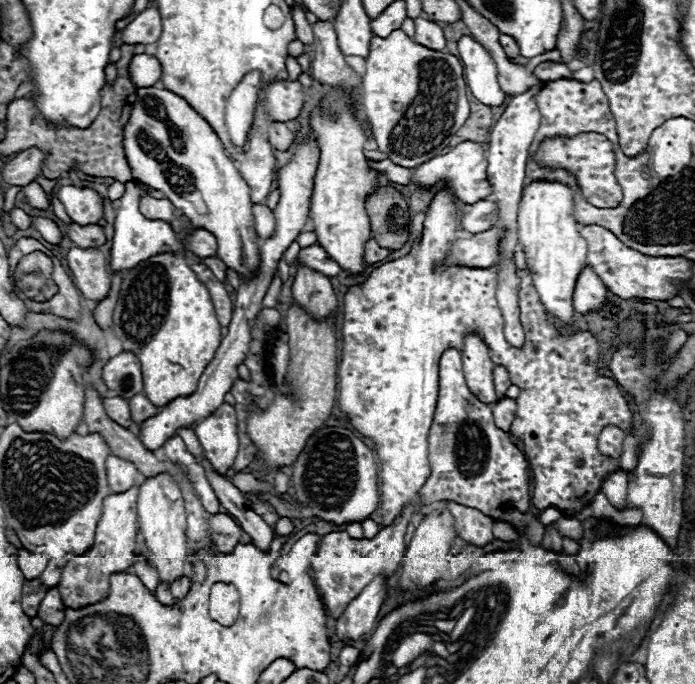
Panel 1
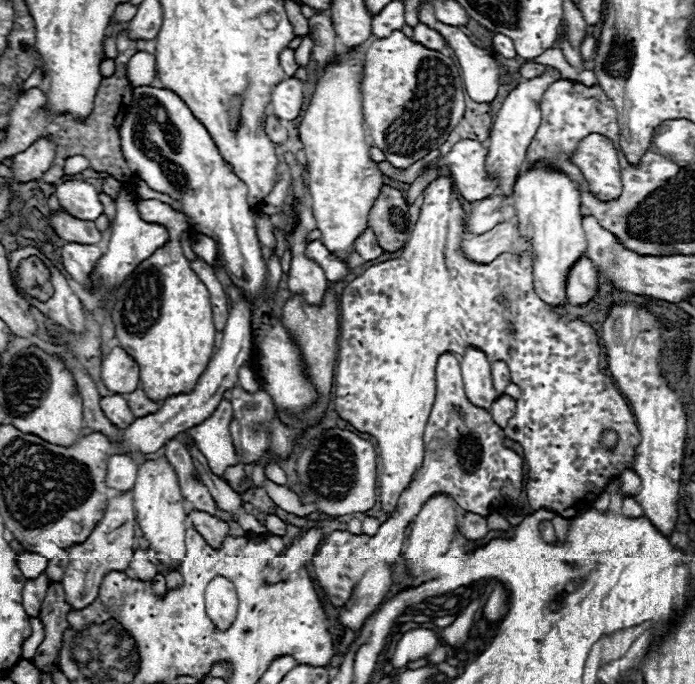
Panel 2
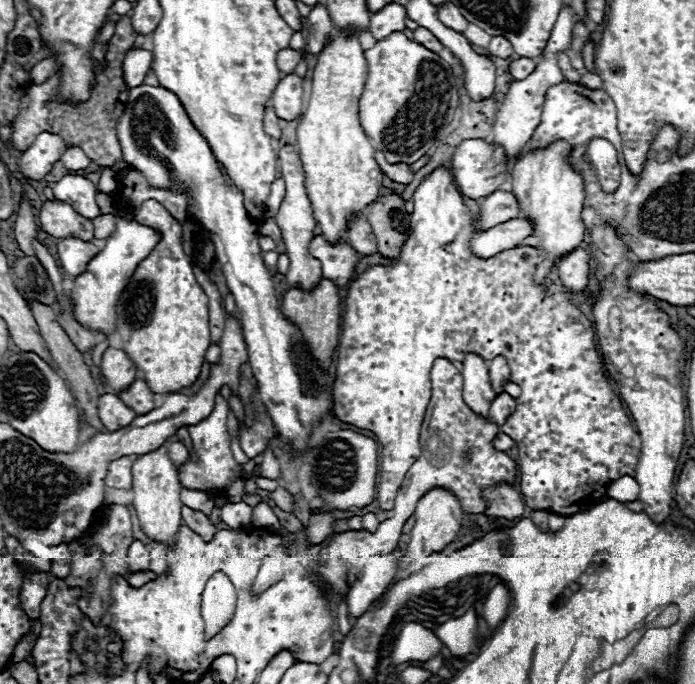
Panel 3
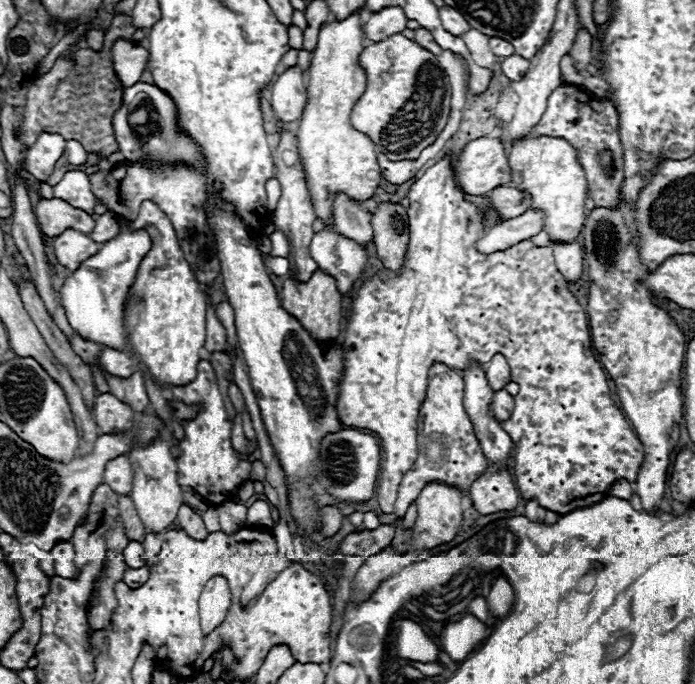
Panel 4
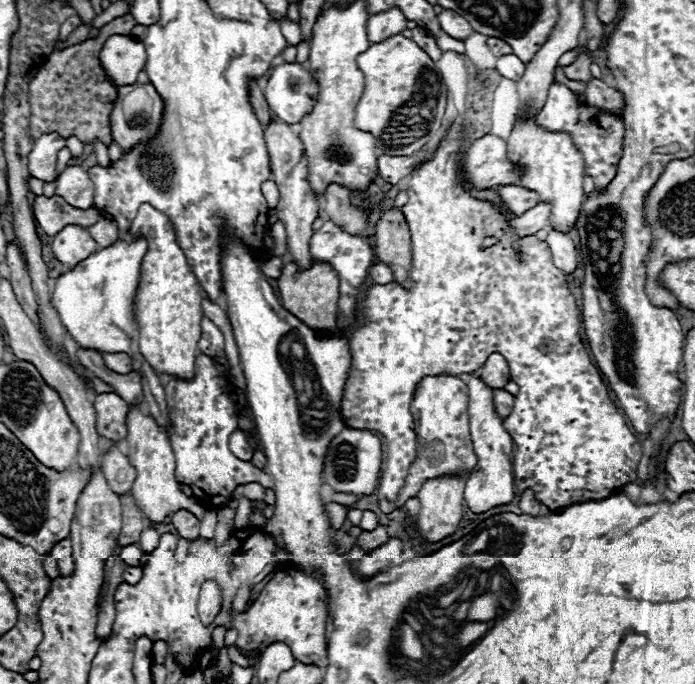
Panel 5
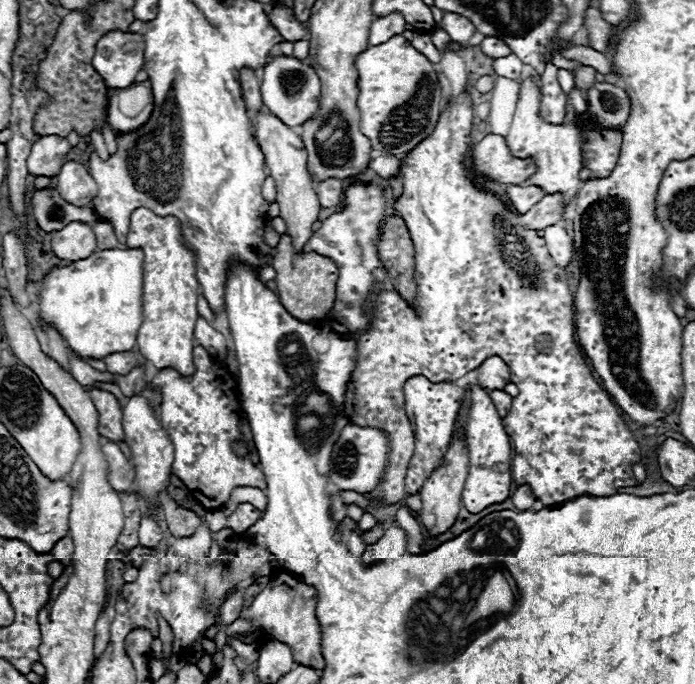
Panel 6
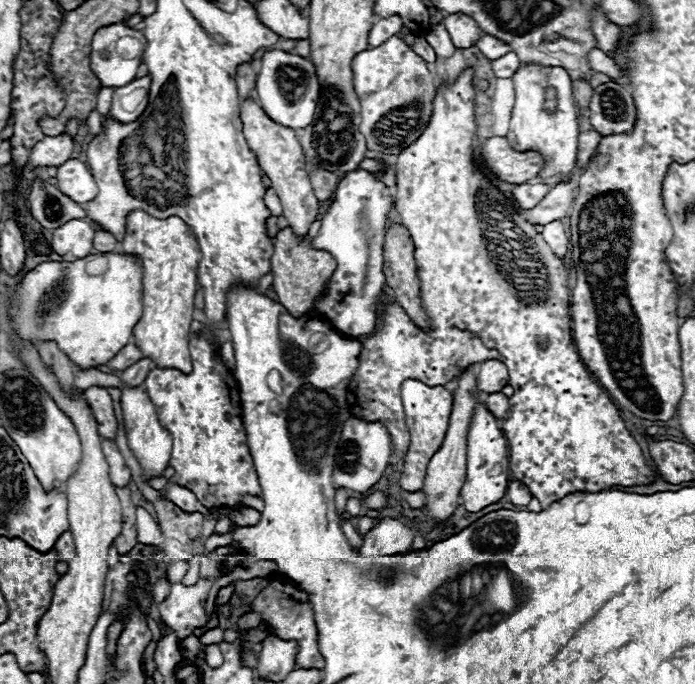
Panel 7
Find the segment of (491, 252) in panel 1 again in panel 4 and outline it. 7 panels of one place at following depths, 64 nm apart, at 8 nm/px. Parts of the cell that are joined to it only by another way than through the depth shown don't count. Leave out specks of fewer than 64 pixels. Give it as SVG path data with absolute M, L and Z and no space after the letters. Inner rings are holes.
M528 210L520 218L510 218L496 224L484 238L478 240L476 248L482 254L504 250L516 242L536 236L544 226L544 210Z

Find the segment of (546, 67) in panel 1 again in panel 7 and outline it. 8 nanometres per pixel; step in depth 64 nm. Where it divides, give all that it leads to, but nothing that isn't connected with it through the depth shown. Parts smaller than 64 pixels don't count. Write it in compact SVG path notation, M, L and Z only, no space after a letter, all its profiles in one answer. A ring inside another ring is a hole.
M508 52L496 60L492 60L492 70L498 78L512 78L512 74L518 70L520 60L516 56L516 52Z

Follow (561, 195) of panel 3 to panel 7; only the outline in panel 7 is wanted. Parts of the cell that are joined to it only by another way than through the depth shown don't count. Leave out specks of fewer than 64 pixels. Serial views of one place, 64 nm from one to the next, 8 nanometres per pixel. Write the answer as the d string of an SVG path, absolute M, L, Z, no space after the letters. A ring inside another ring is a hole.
M522 64L514 76L514 108L510 116L508 140L516 150L536 150L544 154L546 168L540 176L566 174L576 164L578 150L578 114L572 98L572 80L564 68L542 66L542 64ZM548 88L556 90L556 112L546 110Z

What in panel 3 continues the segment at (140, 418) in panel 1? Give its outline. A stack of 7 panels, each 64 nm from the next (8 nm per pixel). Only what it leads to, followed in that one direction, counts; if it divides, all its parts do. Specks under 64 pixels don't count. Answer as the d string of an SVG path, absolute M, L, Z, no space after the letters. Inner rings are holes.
M136 378L128 390L122 390L118 394L122 402L128 402L128 406L136 410L136 414L146 414L148 410L154 410L154 396L142 378Z

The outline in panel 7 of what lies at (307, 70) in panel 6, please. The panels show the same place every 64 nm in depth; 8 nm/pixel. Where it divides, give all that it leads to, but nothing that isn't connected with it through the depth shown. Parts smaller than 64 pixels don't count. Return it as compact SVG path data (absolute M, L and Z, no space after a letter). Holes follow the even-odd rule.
M266 50L262 54L262 68L256 78L256 94L260 108L270 120L292 130L306 128L314 120L320 96L320 84L314 72L314 64L298 54L290 54L284 50Z

